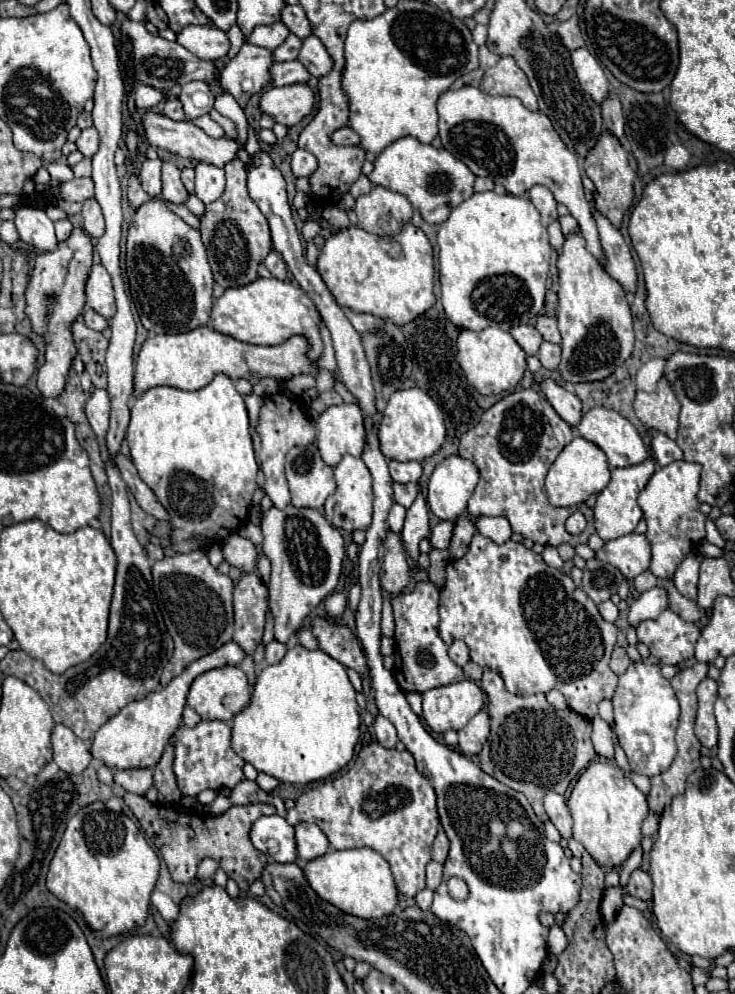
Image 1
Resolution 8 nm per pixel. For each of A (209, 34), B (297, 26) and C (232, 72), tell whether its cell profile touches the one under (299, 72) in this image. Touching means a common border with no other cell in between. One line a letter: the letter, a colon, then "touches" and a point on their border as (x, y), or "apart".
A: apart
B: apart
C: touches (271, 73)

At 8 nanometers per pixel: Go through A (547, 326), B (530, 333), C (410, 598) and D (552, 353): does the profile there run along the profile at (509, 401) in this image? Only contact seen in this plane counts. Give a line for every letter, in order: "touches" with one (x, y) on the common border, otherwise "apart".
A: apart
B: apart
C: apart
D: apart

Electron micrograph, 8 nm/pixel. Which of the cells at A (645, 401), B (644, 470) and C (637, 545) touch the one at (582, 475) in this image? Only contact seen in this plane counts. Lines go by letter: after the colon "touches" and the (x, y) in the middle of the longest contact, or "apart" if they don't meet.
A: apart
B: touches (606, 484)
C: apart

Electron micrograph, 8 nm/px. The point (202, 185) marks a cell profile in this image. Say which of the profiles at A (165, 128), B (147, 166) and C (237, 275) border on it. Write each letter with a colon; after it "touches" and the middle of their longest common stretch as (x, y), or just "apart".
A: touches (210, 163)
B: apart
C: touches (223, 191)

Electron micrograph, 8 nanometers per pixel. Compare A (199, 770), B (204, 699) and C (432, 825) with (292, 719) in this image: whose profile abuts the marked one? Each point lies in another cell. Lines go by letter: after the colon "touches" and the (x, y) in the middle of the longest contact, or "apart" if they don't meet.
A: touches (232, 748)
B: touches (246, 706)
C: touches (337, 773)

